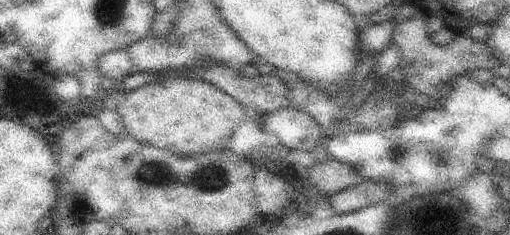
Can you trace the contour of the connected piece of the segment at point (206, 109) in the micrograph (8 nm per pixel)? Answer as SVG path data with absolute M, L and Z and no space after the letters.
M178 73L161 75L155 82L125 94L117 112L127 134L137 142L184 157L228 148L233 132L248 119L247 109L233 96L203 79Z

